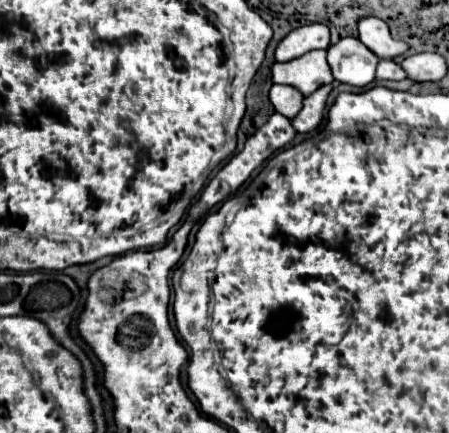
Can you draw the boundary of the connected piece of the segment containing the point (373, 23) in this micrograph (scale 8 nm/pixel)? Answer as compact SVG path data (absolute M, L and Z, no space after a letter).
M364 17L364 21L358 23L358 29L360 29L358 39L378 57L380 55L398 57L398 55L404 55L410 47L406 41L392 39L392 35L388 31L388 25L378 17Z

